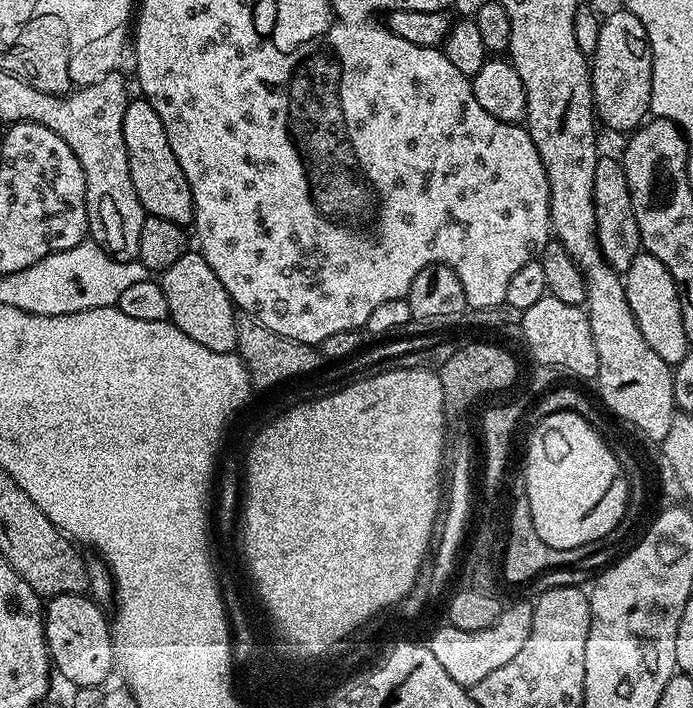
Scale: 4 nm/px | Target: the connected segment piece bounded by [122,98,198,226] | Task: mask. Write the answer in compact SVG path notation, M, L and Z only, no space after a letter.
M143 98L129 99L126 114L122 118L122 134L126 138L130 178L145 213L166 218L166 222L181 226L188 226L188 223L191 225L198 212L192 201L192 187L170 146L166 126L162 118L158 118L150 101Z

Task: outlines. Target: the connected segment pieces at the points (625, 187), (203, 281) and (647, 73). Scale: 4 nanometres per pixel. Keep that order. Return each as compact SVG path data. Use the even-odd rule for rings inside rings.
M597 155L594 166L594 218L596 219L596 241L605 262L623 274L642 251L638 218L634 218L634 206L630 202L630 186L626 182L626 170L619 159Z
M199 251L184 252L182 258L162 274L162 283L171 323L182 330L182 334L194 338L194 342L206 346L206 350L231 352L235 349L237 309L222 282L218 282L218 274L210 270L210 262L206 262Z
M621 10L621 12L610 13L608 17L605 15L603 19L601 19L600 29L598 30L598 46L590 54L590 75L592 77L592 107L597 121L599 121L603 127L605 124L606 127L613 128L616 132L628 134L639 128L641 124L645 123L652 102L652 48L648 45L648 35L642 26L642 22L638 22L638 18L634 13L627 10Z

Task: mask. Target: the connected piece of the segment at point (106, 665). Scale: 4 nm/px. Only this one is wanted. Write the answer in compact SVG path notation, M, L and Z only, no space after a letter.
M84 594L53 596L47 604L48 608L43 609L44 643L55 671L57 668L76 688L103 685L105 683L103 680L112 672L112 664L114 668L114 633L110 627L109 617L104 617L104 612L100 609L103 607L95 599Z

